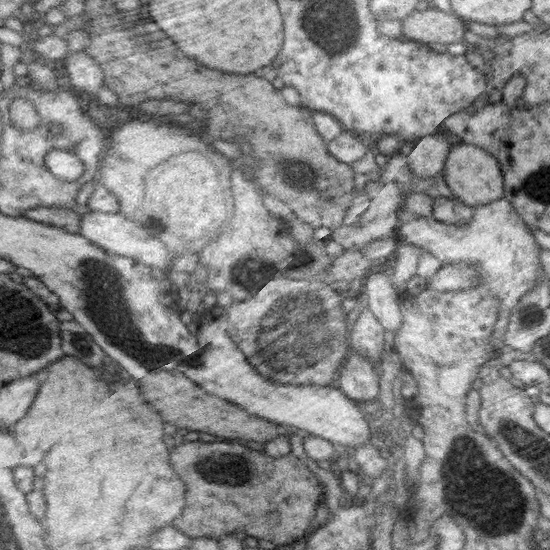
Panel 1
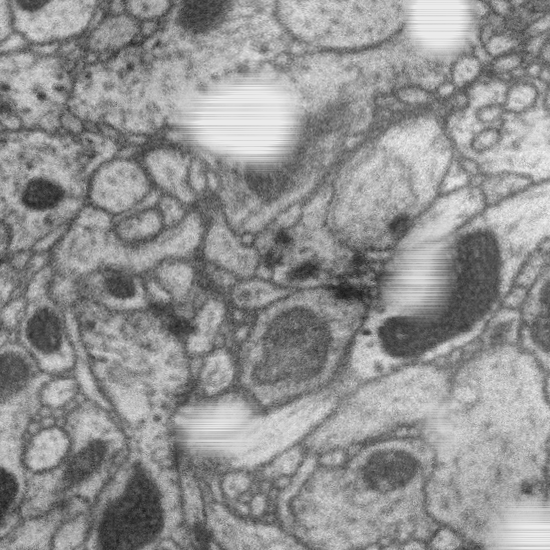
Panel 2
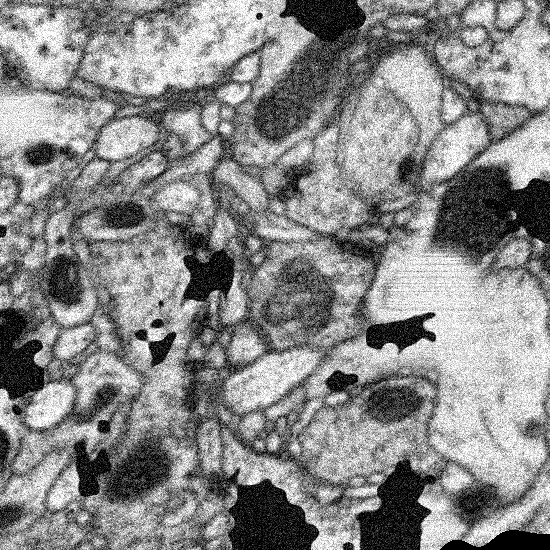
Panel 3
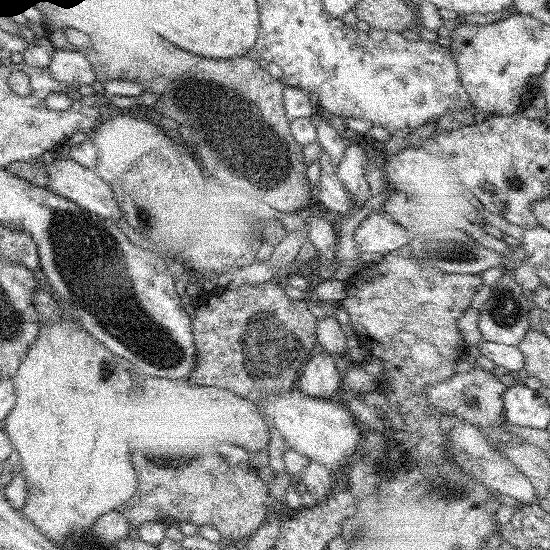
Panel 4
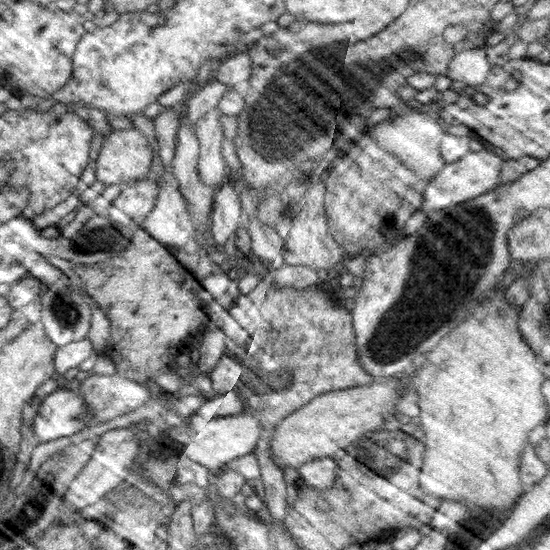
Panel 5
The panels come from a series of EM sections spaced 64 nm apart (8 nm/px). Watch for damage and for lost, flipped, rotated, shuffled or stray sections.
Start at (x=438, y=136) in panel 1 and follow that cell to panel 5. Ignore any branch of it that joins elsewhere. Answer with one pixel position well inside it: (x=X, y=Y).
(x=199, y=198)

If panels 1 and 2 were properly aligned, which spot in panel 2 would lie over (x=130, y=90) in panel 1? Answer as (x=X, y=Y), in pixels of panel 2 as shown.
(x=430, y=76)

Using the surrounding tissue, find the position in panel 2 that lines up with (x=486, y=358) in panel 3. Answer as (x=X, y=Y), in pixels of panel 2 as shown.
(x=487, y=424)

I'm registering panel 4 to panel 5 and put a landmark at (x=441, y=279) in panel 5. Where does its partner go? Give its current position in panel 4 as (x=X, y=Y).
(x=103, y=285)

